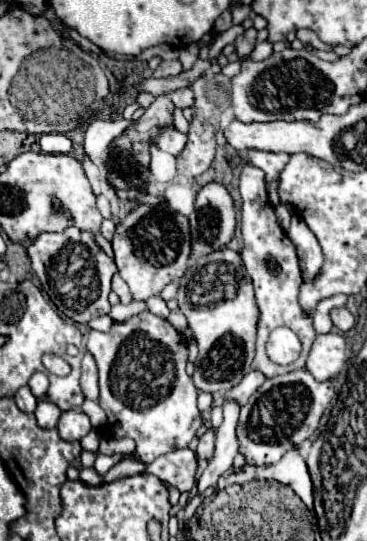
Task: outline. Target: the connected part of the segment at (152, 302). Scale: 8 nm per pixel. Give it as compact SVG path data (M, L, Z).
M151 297L147 299L147 309L159 317L169 317L169 309L167 309L167 303L161 299L161 297Z

